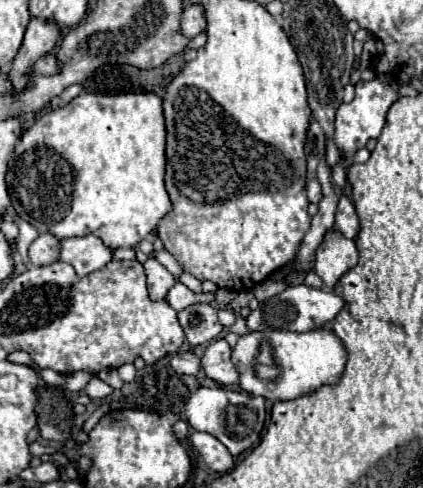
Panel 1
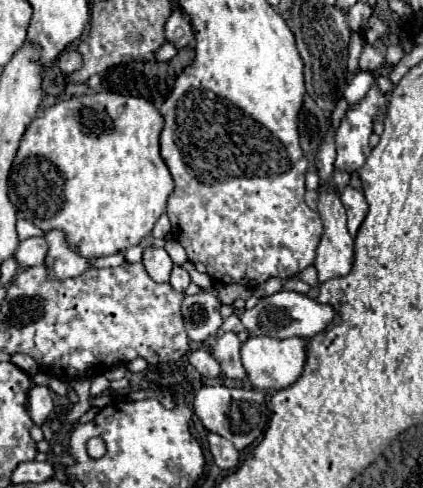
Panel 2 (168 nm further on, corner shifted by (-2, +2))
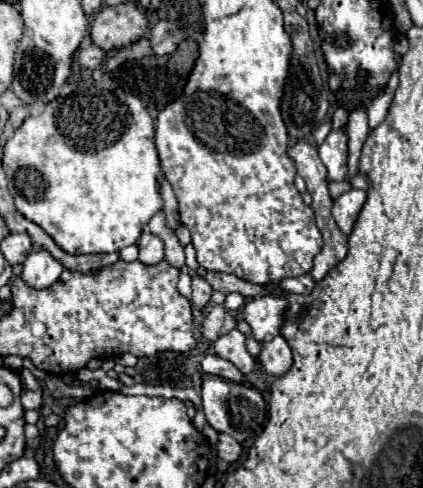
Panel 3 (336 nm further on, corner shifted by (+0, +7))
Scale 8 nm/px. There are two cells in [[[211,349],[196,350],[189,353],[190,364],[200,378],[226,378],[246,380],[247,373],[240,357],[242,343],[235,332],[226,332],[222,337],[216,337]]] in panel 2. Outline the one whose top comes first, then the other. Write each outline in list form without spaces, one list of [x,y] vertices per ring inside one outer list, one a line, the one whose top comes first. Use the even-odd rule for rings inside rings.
[[[231,331],[215,339],[210,351],[214,359],[219,362],[223,370],[223,376],[230,379],[246,380],[246,369],[240,357],[242,343],[238,335]]]
[[[205,347],[205,350],[196,350],[194,348],[191,353],[188,355],[190,364],[194,367],[196,374],[200,378],[220,378],[223,376],[223,370],[214,357],[211,354],[211,351],[208,347]]]

